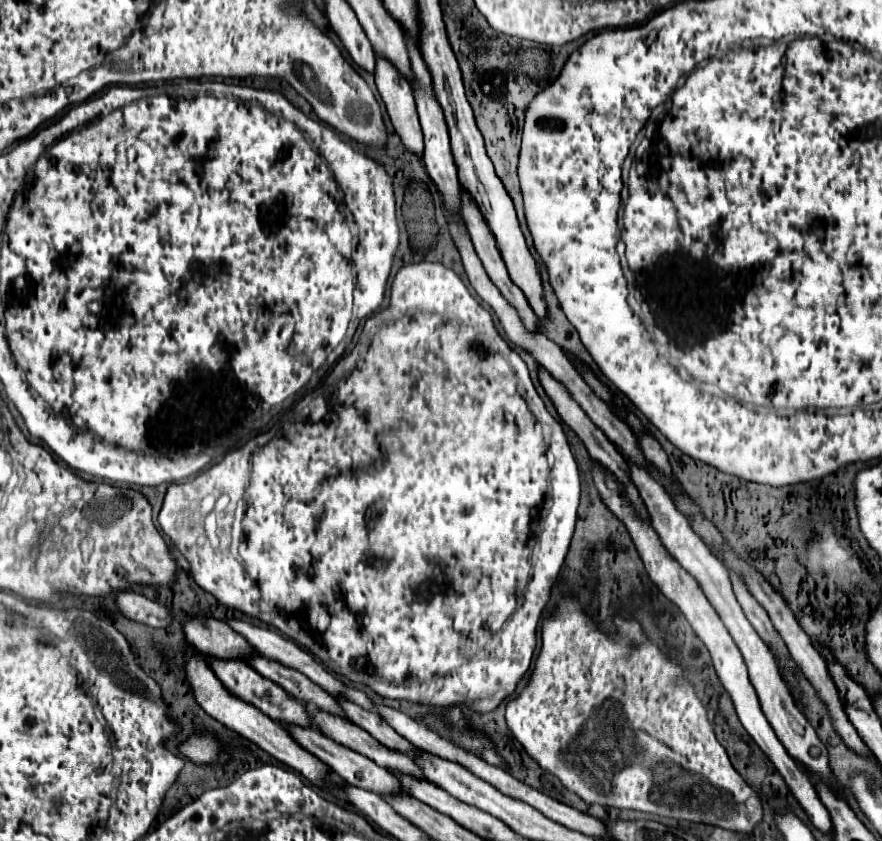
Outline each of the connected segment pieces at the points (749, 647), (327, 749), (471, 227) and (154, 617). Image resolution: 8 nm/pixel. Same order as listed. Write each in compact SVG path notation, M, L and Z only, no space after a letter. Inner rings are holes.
M630 463L630 475L632 475L632 481L634 485L638 487L640 491L640 497L644 499L646 503L646 509L650 513L650 519L652 519L652 527L656 529L662 545L668 549L668 553L698 581L700 589L704 591L704 595L708 597L708 601L712 603L712 607L716 609L716 613L720 615L722 623L726 625L728 633L732 635L734 643L738 645L744 661L746 661L746 667L748 667L748 673L750 673L750 679L752 679L752 685L758 693L758 699L760 699L760 705L762 705L762 711L768 719L768 723L772 725L772 729L776 731L780 743L786 747L786 751L794 757L794 759L800 759L800 763L812 767L812 771L816 771L816 775L824 775L824 781L830 783L832 787L836 787L834 779L832 779L832 773L830 773L830 767L828 767L828 751L826 747L822 745L822 741L818 739L816 731L812 729L812 725L806 721L806 717L802 715L802 711L796 707L794 699L792 699L792 693L788 691L788 685L782 681L782 675L780 675L780 669L776 665L776 659L772 655L772 651L768 649L768 645L760 639L760 635L754 631L754 627L748 623L740 603L736 601L736 595L732 591L732 583L730 583L730 573L728 569L724 567L724 563L720 563L712 551L702 543L702 539L692 531L692 527L688 525L688 519L674 507L674 503L670 501L670 497L666 495L666 491L640 467L632 465Z
M284 725L284 729L296 739L296 743L300 743L300 747L304 747L308 753L316 755L322 763L328 763L328 767L332 767L332 771L336 771L338 775L344 775L344 779L348 779L348 783L356 783L356 787L364 787L368 791L400 791L400 787L396 787L396 783L392 783L392 775L388 775L388 771L384 771L384 767L378 767L374 761L370 761L368 757L336 743L334 739L322 735L318 729L314 727L294 727L294 725Z
M466 189L460 191L460 215L466 223L466 229L470 233L474 249L476 249L484 269L488 271L488 277L492 279L492 283L496 283L496 287L500 287L500 293L508 299L508 303L512 303L520 311L520 317L524 319L526 327L530 331L538 331L536 315L528 307L524 293L508 279L508 271L506 271L504 261L500 257L500 251L496 247L496 239L492 239L492 231L488 229L480 209L476 207L472 195Z
M118 591L114 603L116 603L116 609L132 621L138 621L138 623L144 623L150 627L170 625L168 609L164 609L162 605L158 605L134 591Z

